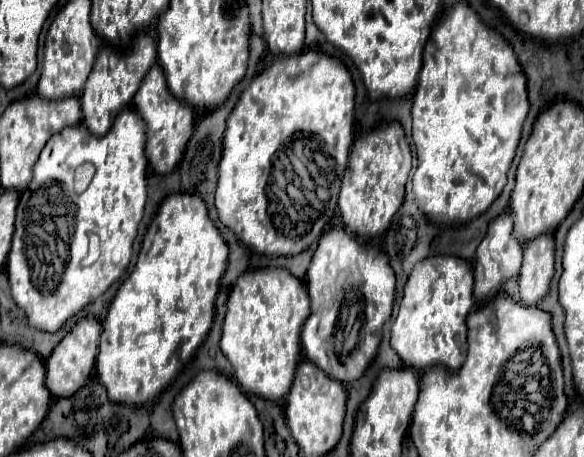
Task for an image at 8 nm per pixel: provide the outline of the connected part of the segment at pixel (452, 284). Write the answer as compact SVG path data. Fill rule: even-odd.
M430 256L418 262L418 268L408 276L400 312L392 324L392 348L406 366L420 370L430 366L458 370L464 364L468 352L466 316L474 306L472 288L472 268L458 256Z

